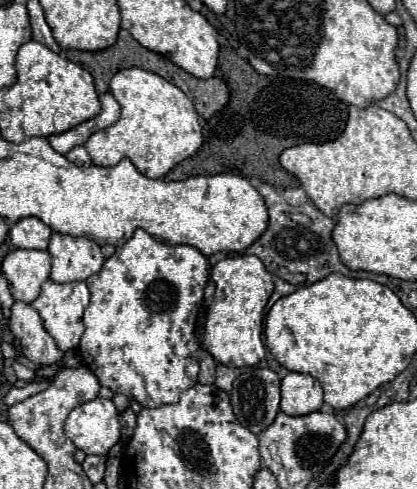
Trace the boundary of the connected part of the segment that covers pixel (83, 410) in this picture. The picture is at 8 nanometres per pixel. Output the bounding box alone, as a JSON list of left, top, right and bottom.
[67,398,119,454]

